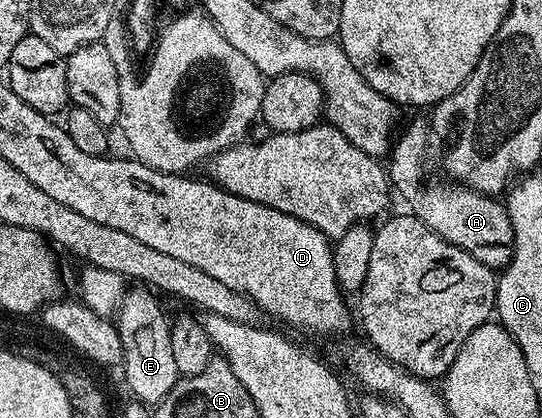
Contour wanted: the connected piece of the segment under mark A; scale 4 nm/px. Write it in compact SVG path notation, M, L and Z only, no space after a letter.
M417 118L403 130L396 135L387 155L387 173L392 189L396 193L398 190L409 201L411 213L421 218L427 228L443 236L443 240L463 248L463 252L479 260L479 264L503 268L513 255L513 229L504 201L449 180L440 182L437 178L427 179L425 186L421 182L413 186L413 178L421 178L425 174L425 134L427 138L431 126L426 119L424 122Z

